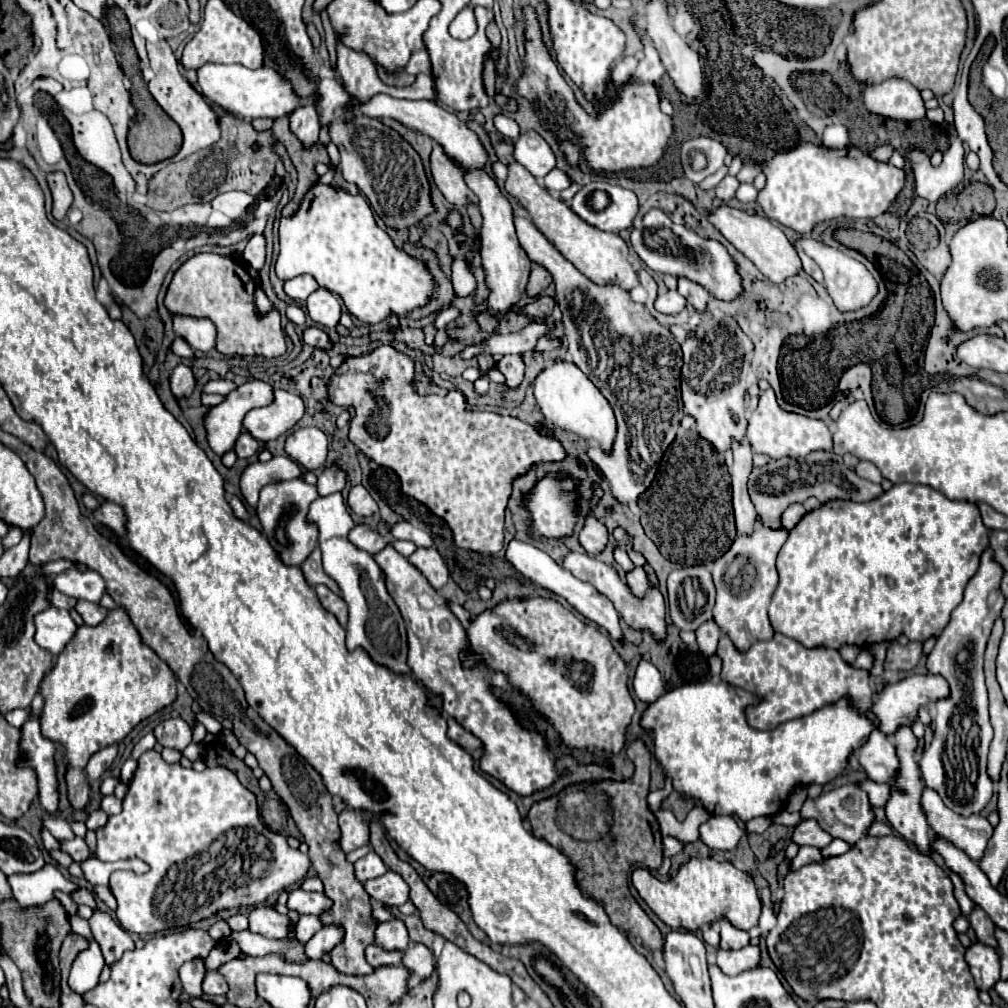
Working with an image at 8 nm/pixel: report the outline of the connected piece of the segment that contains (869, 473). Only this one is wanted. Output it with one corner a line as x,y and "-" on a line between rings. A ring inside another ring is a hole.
861,460
861,462
855,466
855,472
857,472
861,478
867,478
867,480
871,480
871,482
875,482
875,484
881,482
881,474
879,474
877,466
871,464
871,462
867,462
867,460

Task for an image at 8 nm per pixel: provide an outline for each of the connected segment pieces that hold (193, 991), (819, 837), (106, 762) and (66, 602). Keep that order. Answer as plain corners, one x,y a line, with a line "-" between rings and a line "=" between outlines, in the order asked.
203,960
185,962
181,966
179,974
181,974
181,982
183,982
185,994
191,996
191,998
201,998
203,996
201,982
203,982
203,976
205,976
205,964
203,964
=
803,820
793,832
793,842
797,842
799,846
807,844
807,846
815,846
815,848
825,848
827,844
833,842
833,836
829,832
825,832
817,824
817,820
=
115,744
105,746
105,748
101,748
99,752
95,752
95,754
89,758
89,762
87,762
87,774
89,774
89,778
91,778
91,780
99,780
99,778
109,770
109,766
111,766
113,760
115,760
115,756
117,756
117,746
115,746
=
51,590
51,592
49,592
49,598
51,598
51,604
53,604
53,606
63,608
63,610
71,610
71,608
75,608
75,604
77,604
75,598
65,596
65,594
57,592
57,590

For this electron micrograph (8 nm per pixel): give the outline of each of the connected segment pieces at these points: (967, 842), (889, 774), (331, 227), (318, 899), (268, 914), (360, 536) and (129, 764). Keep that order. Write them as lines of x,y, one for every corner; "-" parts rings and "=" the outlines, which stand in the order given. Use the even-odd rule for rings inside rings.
931,788
923,790
921,796
923,812
927,814
927,822
931,830
947,840
955,840
959,848
963,848
973,860
981,860
985,846
989,838
993,836
993,826
987,822
985,816
973,814
973,816
961,816
957,812
951,812
939,794
=
875,728
867,744
859,748
855,754
859,756
861,766
873,782
895,786
899,776
899,756
895,750
895,742
891,742
=
321,182
313,184
313,186
307,190
305,198
301,200
299,210
297,210
293,216
281,218
281,222
279,222
279,258
277,258
277,264
275,264
275,272
277,272
279,280
291,280
291,278
301,276
301,274
311,274
311,276
319,282
321,288
327,288
329,292
341,296
341,300
345,302
347,310
349,310
355,318
359,318
361,322
365,322
365,324
379,324
379,322
383,322
383,320
389,318
389,316
405,316
405,314
409,314
409,312
413,312
413,310
417,310
417,308
421,308
421,306
427,306
427,304
431,302
433,288
435,288
435,280
433,280
433,276
431,276
427,264
425,264
423,260
413,258
413,256
407,254
405,250
397,248
395,242
391,240
391,236
389,236
385,230
381,230
381,228
377,226
377,222
375,222
375,212
371,210
369,200
367,200
363,194
355,194
355,196
353,196
353,194
341,190
341,188
333,188
333,186
321,184
=
293,890
289,894
287,908
297,912
297,914
315,914
321,916
333,906
333,902
325,894
315,894
315,892
305,892
305,890
=
255,906
249,914
249,930
265,938
287,938
291,926
289,916
275,912
271,906
=
357,524
357,526
351,530
351,542
353,542
357,548
367,550
369,554
375,554
375,552
379,552
379,550
385,548
385,544
389,542
389,536
377,534
377,532
373,532
371,528
367,528
365,524
=
129,758
129,760
123,764
123,768
121,768
121,782
129,784
131,778
135,776
135,772
137,772
137,760

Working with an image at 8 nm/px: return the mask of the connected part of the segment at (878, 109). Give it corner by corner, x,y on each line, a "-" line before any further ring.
885,80
883,84
867,86
865,88
865,106
873,114
879,114
879,116
891,118
891,120
903,120
903,122
921,120
921,118
925,118
925,112
927,112
919,90
913,84
907,84
905,80

